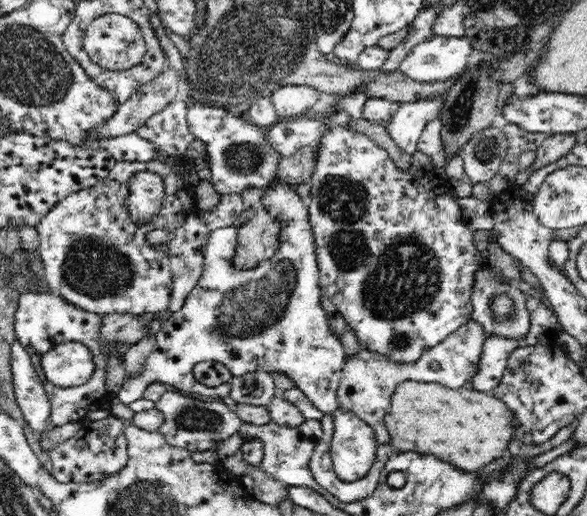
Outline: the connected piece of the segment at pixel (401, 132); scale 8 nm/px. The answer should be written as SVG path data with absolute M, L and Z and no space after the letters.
M445 95L429 98L422 102L400 103L396 113L387 121L384 129L391 141L406 153L413 154L424 126L428 121L439 118Z

